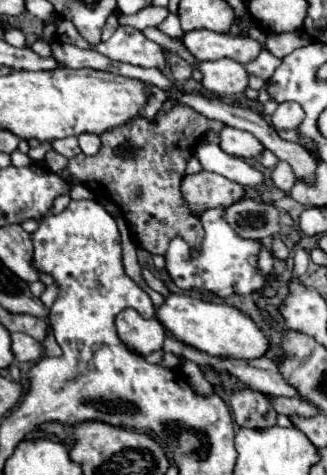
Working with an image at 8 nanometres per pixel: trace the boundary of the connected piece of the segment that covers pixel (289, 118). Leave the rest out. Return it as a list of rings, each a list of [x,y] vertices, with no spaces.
[[[281,102],[275,114],[271,116],[271,126],[295,130],[303,118],[305,118],[305,112],[297,102]]]

